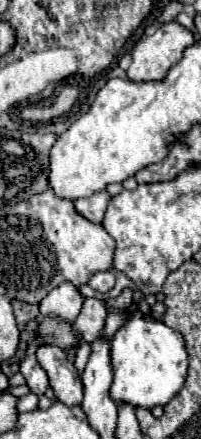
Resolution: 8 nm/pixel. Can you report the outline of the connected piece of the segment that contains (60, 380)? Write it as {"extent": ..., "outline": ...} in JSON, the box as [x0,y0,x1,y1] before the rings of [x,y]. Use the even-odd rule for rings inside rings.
{"extent":[37,346,83,406],"outline":[[[41,346],[37,350],[37,360],[49,374],[51,388],[59,402],[65,406],[77,406],[83,400],[83,384],[81,374],[77,372],[73,360],[65,356],[65,352],[57,346]]]}

